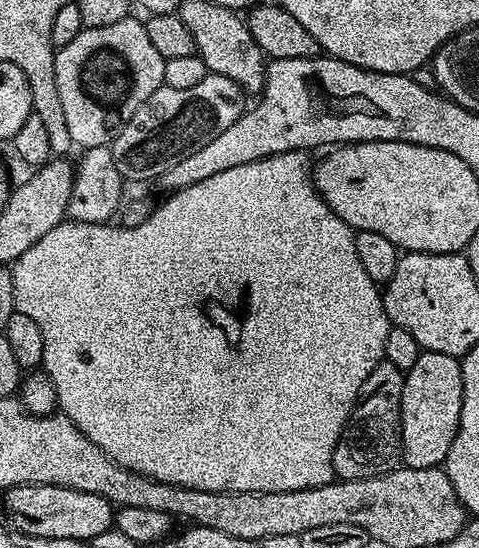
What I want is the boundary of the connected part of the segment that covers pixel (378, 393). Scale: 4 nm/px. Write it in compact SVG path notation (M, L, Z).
M385 360L369 372L365 384L351 409L343 434L337 440L333 452L335 478L352 482L373 476L387 474L400 465L403 457L403 437L401 436L401 392L403 391L404 371Z

